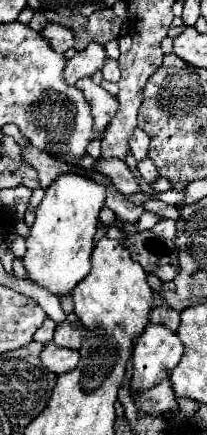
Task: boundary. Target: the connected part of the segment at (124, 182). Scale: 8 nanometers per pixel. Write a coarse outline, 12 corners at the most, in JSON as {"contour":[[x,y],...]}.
{"contour":[[99,159],[95,169],[111,177],[123,195],[141,193],[121,159]]}

